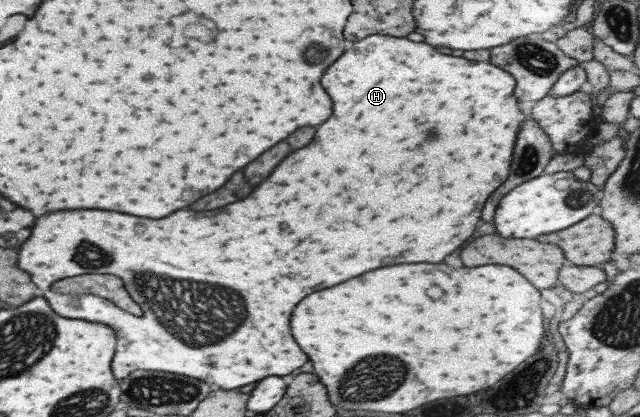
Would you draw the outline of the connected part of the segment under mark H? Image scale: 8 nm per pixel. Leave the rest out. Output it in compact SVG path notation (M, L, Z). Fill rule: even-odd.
M374 34L359 39L350 49L346 49L324 71L320 83L322 83L322 89L328 93L328 97L334 103L334 107L332 107L334 117L332 119L328 117L324 123L320 123L316 127L316 133L312 137L314 141L310 141L306 147L302 147L302 149L290 153L288 157L284 157L274 167L274 171L266 177L266 181L262 181L252 191L252 197L248 195L248 197L244 197L236 203L230 203L226 207L212 209L212 211L202 211L202 223L200 223L200 213L192 211L188 215L188 221L186 221L186 227L184 227L184 211L182 209L170 213L170 217L162 217L162 219L154 219L154 221L152 219L140 219L140 217L134 217L134 215L120 215L116 211L96 211L96 209L94 211L92 209L86 209L86 211L56 211L56 213L42 215L40 219L36 219L30 237L26 239L26 245L20 247L20 251L17 249L17 268L30 275L32 283L36 285L40 295L48 301L48 305L54 313L58 313L66 319L98 321L98 323L104 323L108 327L116 327L114 329L116 353L114 353L114 359L112 359L114 377L122 379L134 369L148 369L148 371L186 375L186 377L194 377L194 379L214 388L232 390L238 389L242 385L260 382L260 379L264 379L268 375L292 373L294 369L298 369L300 365L304 365L308 361L306 355L294 343L294 339L290 335L290 327L286 327L288 325L288 315L292 313L294 305L302 297L306 297L314 291L332 287L336 283L342 283L350 277L362 275L364 271L384 267L384 265L394 265L394 263L440 263L440 259L444 259L454 249L458 249L464 243L464 239L476 229L476 221L478 221L478 215L480 215L480 209L482 209L486 197L508 175L514 139L516 139L518 127L524 121L524 115L518 109L518 101L512 95L514 79L506 71L502 71L502 69L498 69L490 63L466 61L462 57L442 55L426 43L412 43L408 39ZM90 271L118 277L122 281L126 293L130 295L130 299L134 303L138 303L138 307L142 309L144 315L142 317L124 315L106 298L100 299L98 297L96 299L94 297L94 299L90 299L90 295L76 295L76 297L66 294L58 295L58 293L50 293L50 289L48 289L52 285L52 281L82 275L82 273L90 273ZM178 281L206 283L206 285L212 285L212 289L184 289L184 283L178 283Z

